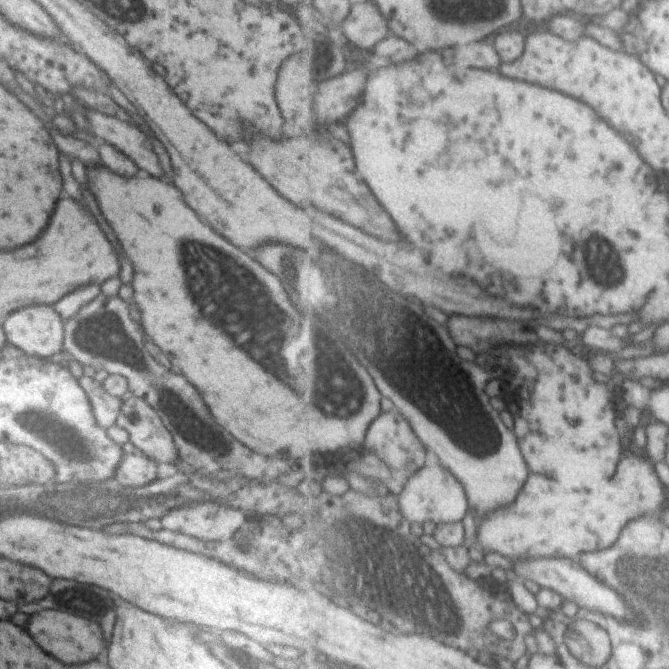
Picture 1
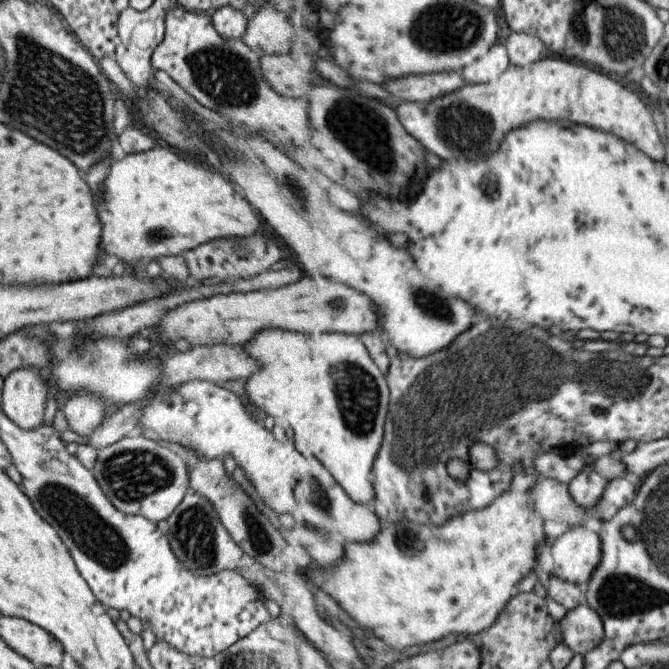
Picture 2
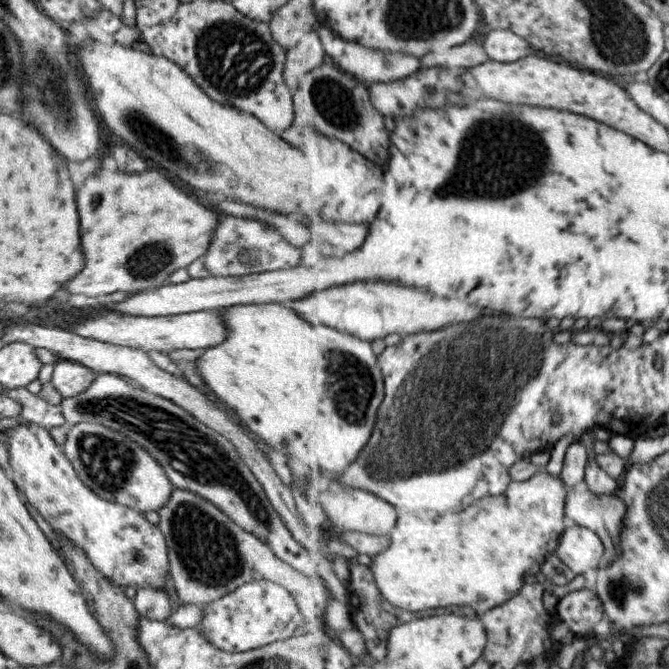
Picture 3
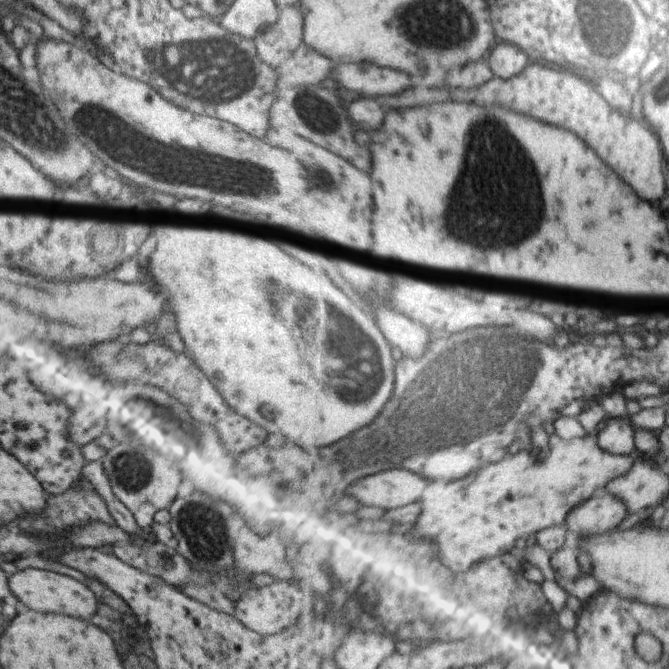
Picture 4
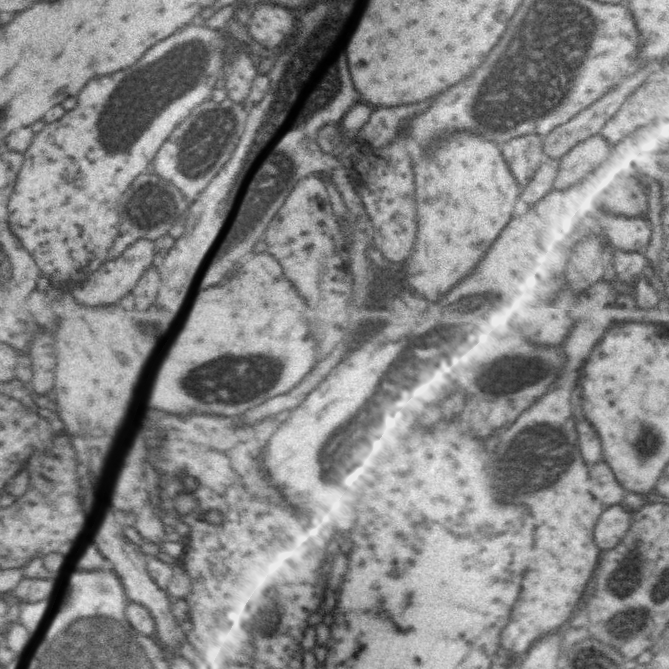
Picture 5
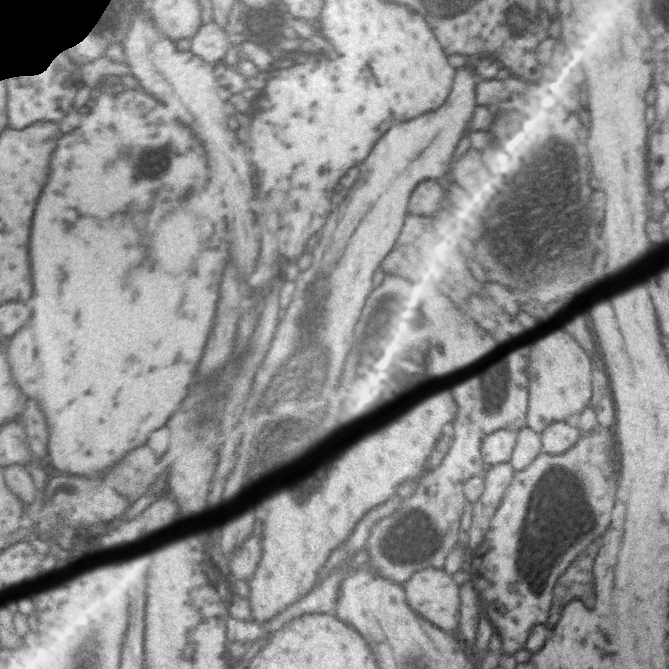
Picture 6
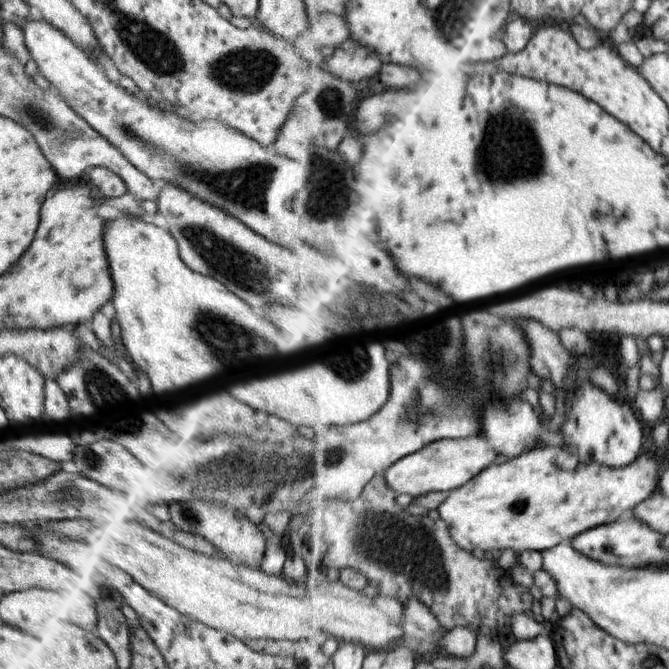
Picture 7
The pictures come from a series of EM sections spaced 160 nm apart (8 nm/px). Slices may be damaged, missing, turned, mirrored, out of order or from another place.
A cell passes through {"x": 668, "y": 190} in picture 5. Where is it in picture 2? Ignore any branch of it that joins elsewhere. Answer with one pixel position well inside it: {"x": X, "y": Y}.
{"x": 138, "y": 34}

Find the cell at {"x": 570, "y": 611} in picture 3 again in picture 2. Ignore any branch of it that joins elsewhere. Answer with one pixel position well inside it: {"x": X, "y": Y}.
{"x": 583, "y": 629}

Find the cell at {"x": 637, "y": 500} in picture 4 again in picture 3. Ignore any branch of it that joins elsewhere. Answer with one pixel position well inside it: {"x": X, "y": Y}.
{"x": 603, "y": 514}

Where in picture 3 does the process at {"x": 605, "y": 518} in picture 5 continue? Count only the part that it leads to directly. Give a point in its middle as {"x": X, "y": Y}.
{"x": 503, "y": 46}

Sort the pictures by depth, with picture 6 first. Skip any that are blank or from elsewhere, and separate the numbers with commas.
6, 1, 7, 4, 3, 2, 5

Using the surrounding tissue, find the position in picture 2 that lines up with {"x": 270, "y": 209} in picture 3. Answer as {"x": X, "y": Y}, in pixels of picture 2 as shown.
{"x": 262, "y": 203}

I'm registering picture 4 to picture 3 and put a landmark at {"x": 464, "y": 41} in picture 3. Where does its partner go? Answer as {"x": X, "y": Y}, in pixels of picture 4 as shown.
{"x": 468, "y": 57}

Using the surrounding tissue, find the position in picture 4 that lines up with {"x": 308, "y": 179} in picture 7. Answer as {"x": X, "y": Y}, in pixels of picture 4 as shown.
{"x": 303, "y": 166}

